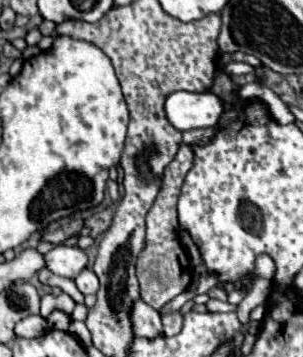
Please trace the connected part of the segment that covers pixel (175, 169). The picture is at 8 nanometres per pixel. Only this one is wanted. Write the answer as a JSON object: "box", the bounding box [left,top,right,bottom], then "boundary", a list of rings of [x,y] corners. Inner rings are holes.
{"box":[136,146,192,310],"boundary":[[[182,146],[182,152],[178,152],[176,158],[166,166],[166,172],[162,176],[162,188],[146,216],[146,246],[138,256],[136,276],[140,282],[140,298],[156,310],[164,306],[168,300],[172,300],[174,296],[178,296],[180,292],[184,292],[192,280],[192,262],[188,260],[186,252],[180,246],[180,240],[178,240],[180,224],[176,216],[180,186],[190,168],[192,168],[192,150],[190,146]]]}

